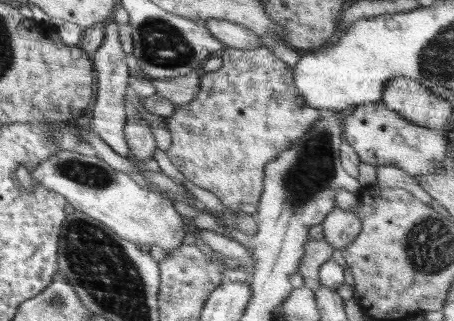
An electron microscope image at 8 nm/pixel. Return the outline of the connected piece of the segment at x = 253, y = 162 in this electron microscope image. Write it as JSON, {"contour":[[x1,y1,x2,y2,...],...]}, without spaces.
{"contour":[[261,45,257,49,225,47,218,56,223,60,223,66,217,72,201,75,197,96,188,104,177,105,175,113,166,118,171,146,165,153,189,182,213,192,227,209,255,215,267,164,305,134,325,111,305,103,295,91,294,68,276,58,266,46]]}

